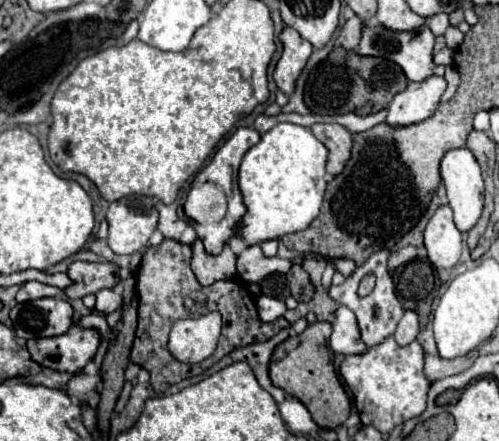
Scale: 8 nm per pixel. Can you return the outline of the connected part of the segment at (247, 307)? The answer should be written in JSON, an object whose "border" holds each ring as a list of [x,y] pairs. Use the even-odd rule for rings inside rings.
{"border":[[[164,239],[158,247],[150,247],[138,265],[136,271],[136,295],[138,295],[138,329],[136,339],[132,345],[130,359],[138,365],[142,365],[150,373],[150,383],[156,393],[166,391],[172,383],[178,383],[186,377],[200,375],[210,365],[214,365],[218,359],[222,359],[226,353],[246,347],[254,341],[268,341],[272,335],[276,335],[280,329],[288,327],[288,321],[280,317],[280,323],[264,323],[260,321],[256,313],[256,299],[250,295],[246,285],[242,281],[218,281],[210,287],[202,287],[192,269],[190,269],[190,245],[184,245],[174,239]],[[210,311],[218,311],[222,315],[222,335],[218,341],[218,347],[212,357],[208,357],[202,363],[180,363],[166,351],[168,333],[174,325],[174,321],[182,317],[202,317]]]}

